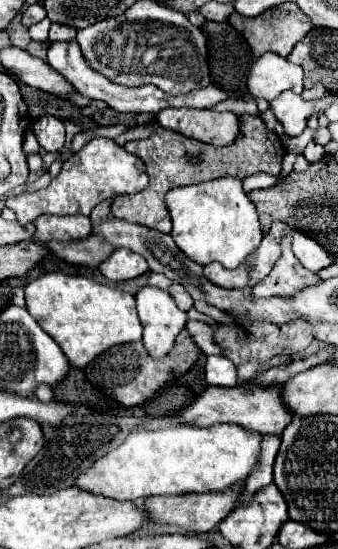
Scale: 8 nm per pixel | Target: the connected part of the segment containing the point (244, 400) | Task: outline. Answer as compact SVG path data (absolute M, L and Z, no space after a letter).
M236 385L236 387L208 387L194 405L186 407L178 417L182 423L196 427L212 427L216 423L232 423L248 431L256 431L260 435L280 435L282 429L292 421L290 413L286 413L286 405L282 405L282 397L278 397L278 389L282 385L274 385L274 389L258 389L258 385Z

